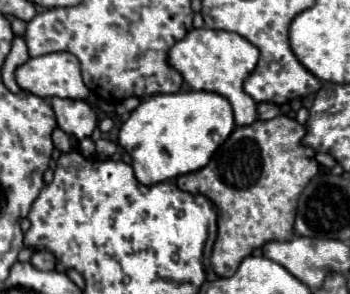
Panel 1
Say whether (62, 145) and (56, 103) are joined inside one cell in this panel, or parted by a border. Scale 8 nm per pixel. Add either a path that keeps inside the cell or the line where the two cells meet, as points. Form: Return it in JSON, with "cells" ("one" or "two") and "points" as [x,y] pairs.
{"cells":"two","points":[[58,128],[62,129],[65,133],[67,133],[67,135],[70,135],[72,138],[74,138],[76,143]]}

